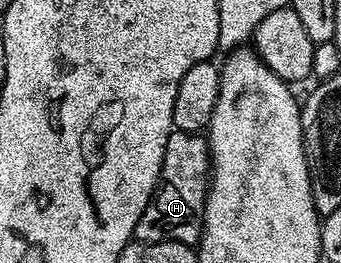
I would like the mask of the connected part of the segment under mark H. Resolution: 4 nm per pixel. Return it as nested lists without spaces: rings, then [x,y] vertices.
[[[173,130],[165,142],[165,158],[159,175],[159,185],[145,206],[145,214],[135,227],[135,240],[145,242],[181,242],[198,245],[203,233],[203,207],[211,178],[211,149],[206,135]]]

